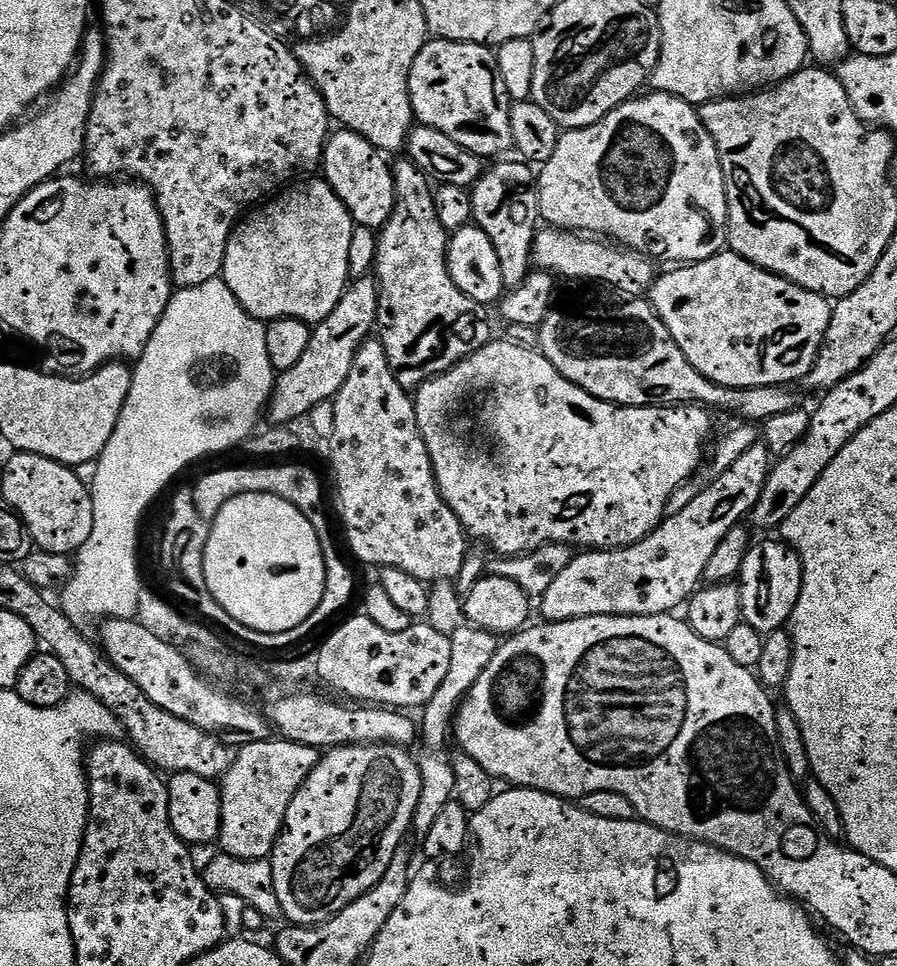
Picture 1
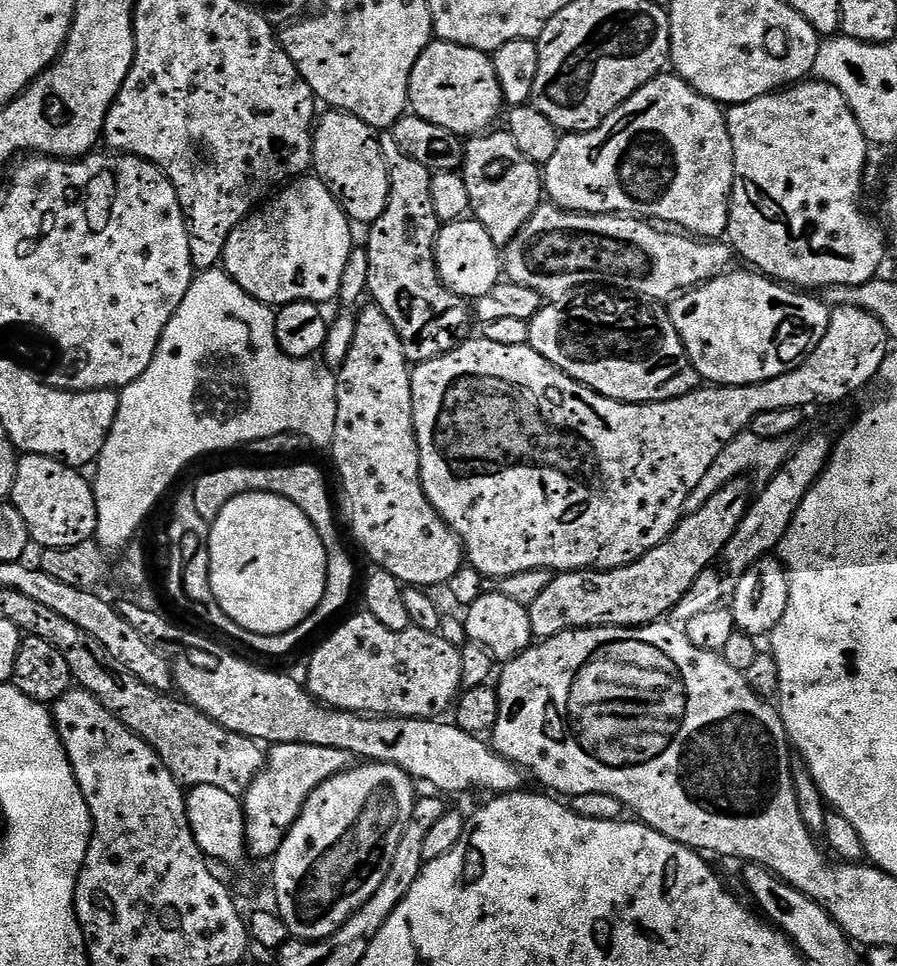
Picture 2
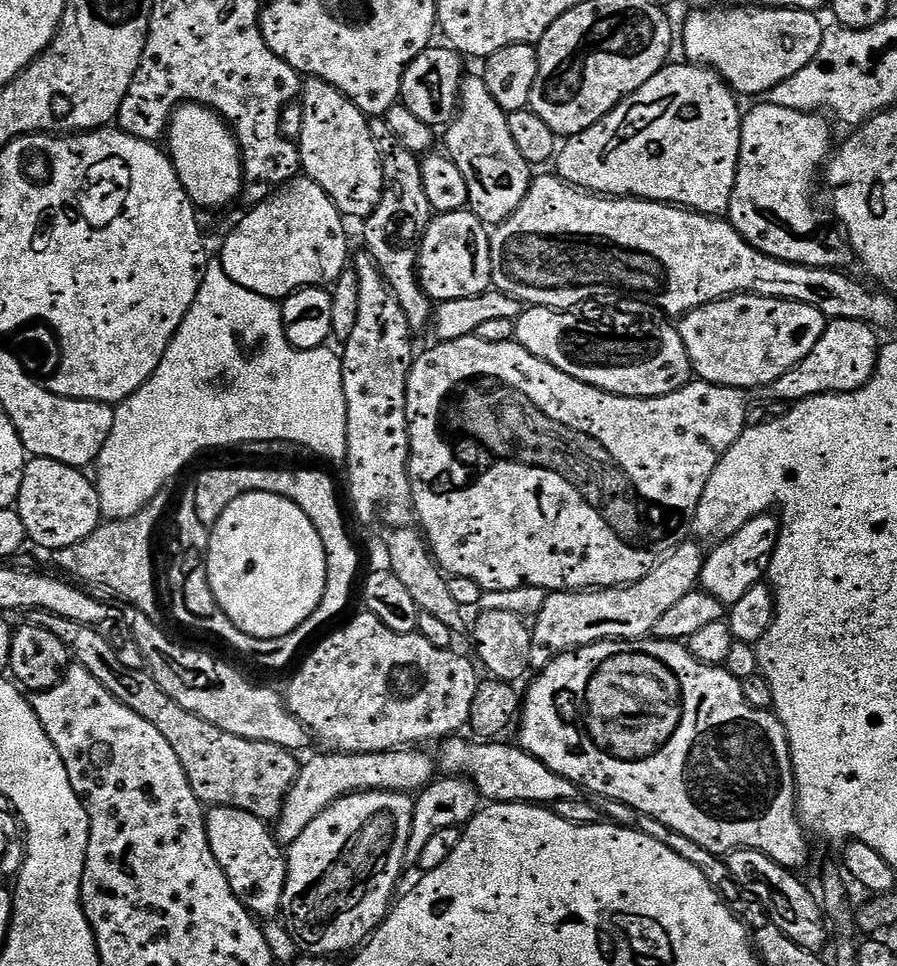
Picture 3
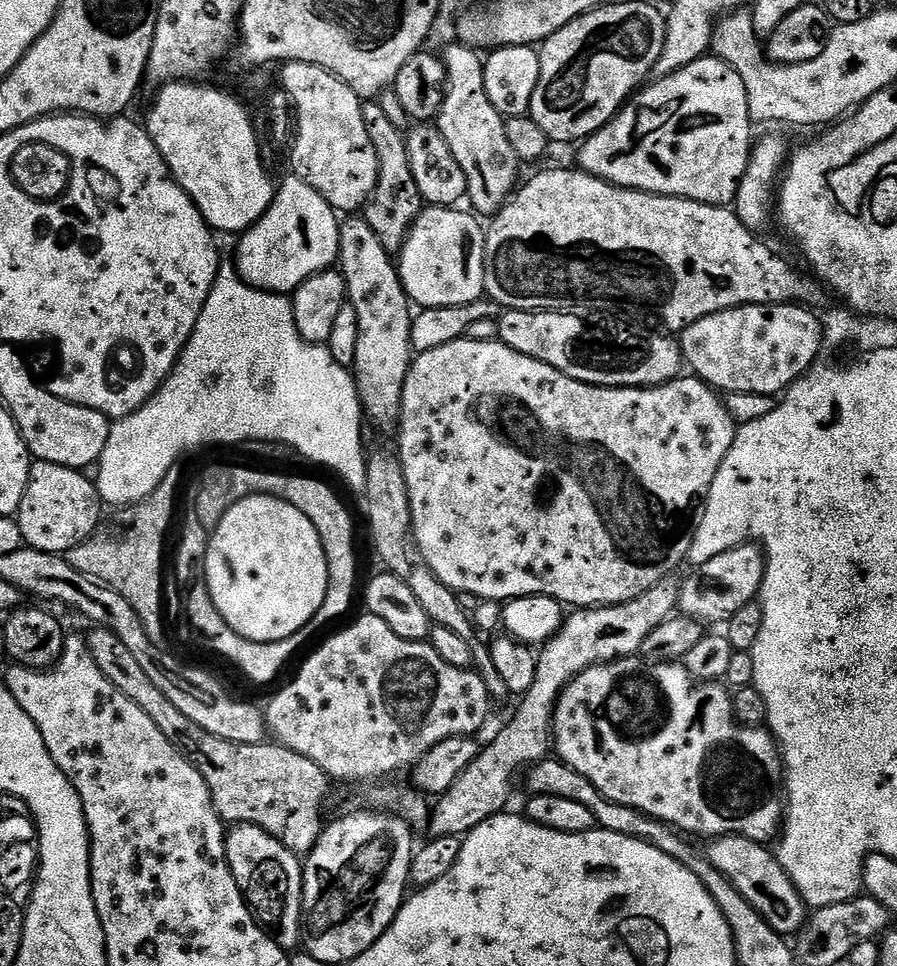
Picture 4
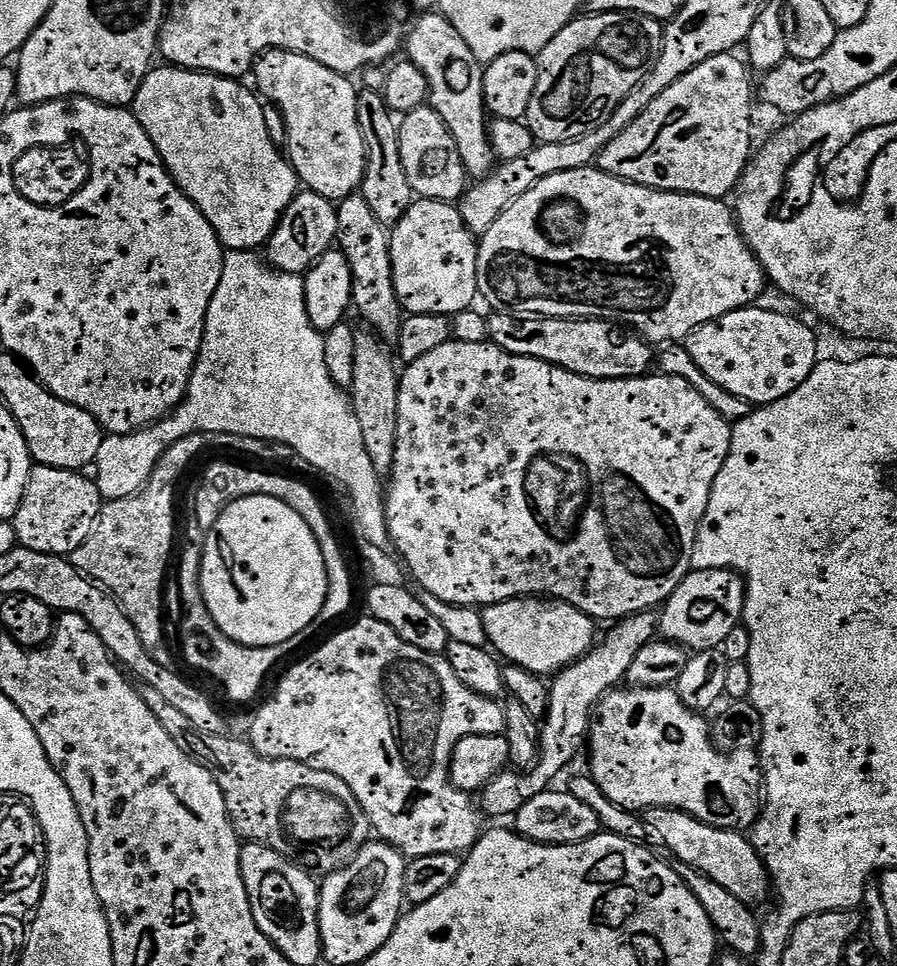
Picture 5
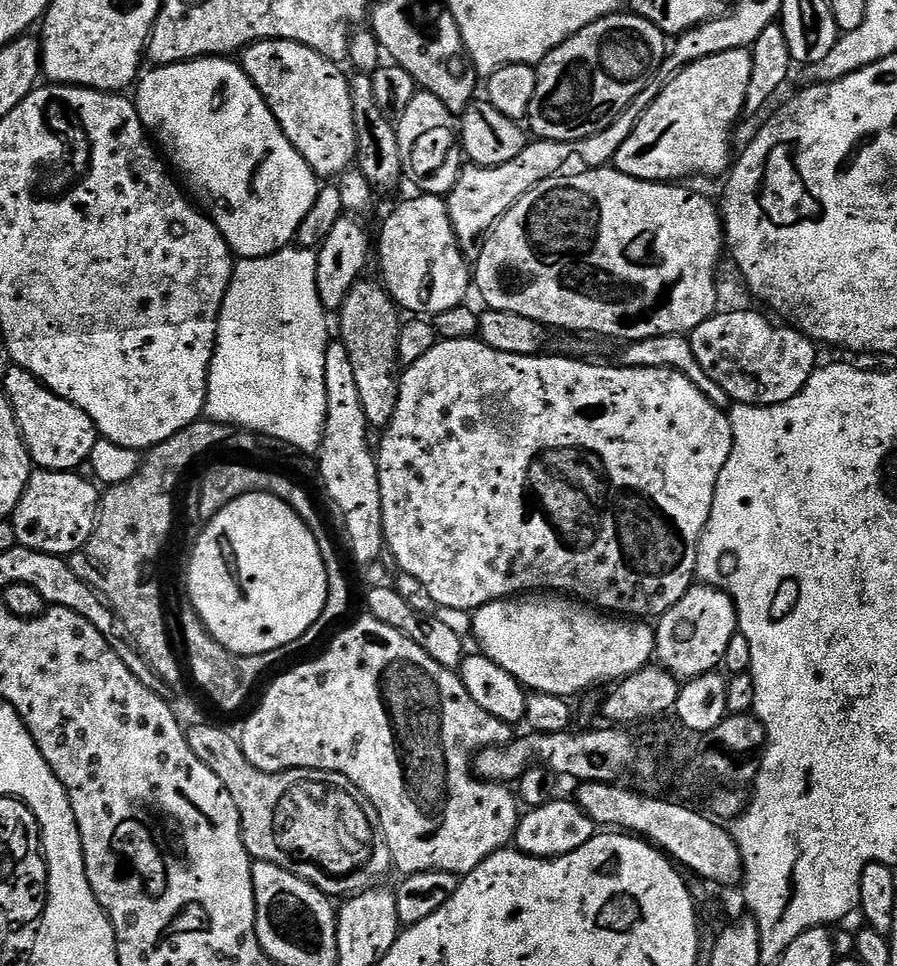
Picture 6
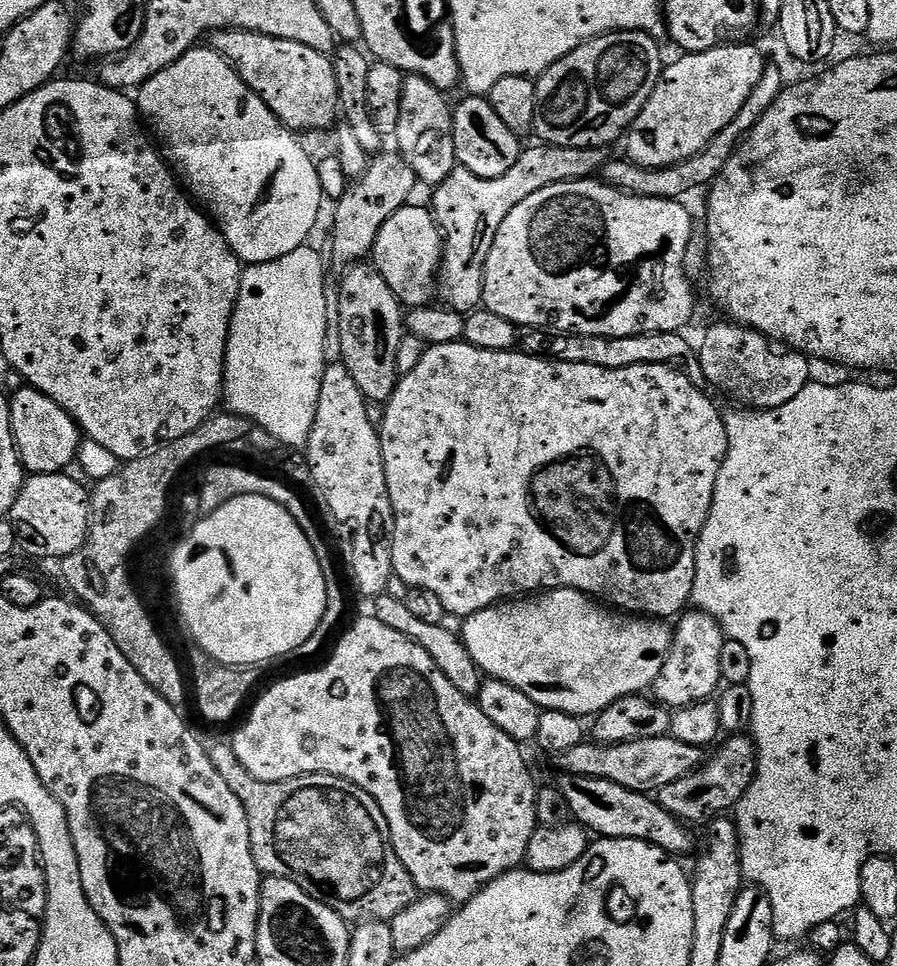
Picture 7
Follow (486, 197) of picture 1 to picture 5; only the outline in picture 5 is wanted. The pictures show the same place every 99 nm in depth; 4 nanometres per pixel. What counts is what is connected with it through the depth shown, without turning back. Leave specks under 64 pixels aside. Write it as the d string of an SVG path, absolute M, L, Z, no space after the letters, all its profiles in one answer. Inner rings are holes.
M433 10L417 19L411 25L406 41L406 56L422 70L428 80L430 106L446 122L450 134L454 134L454 142L458 146L458 154L464 163L464 171L469 177L483 178L489 176L497 167L498 153L490 135L490 113L484 104L484 70L485 65L474 56L474 50L462 42L458 30L439 11Z

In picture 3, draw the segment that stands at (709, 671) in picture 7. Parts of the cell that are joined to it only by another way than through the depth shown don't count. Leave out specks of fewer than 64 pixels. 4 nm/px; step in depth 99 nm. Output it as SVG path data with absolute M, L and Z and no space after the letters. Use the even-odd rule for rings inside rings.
M775 515L755 516L726 540L719 541L713 552L704 557L699 587L714 594L726 606L731 606L746 594L755 584L761 583L768 575L768 568L774 558L774 550L780 537L780 521Z

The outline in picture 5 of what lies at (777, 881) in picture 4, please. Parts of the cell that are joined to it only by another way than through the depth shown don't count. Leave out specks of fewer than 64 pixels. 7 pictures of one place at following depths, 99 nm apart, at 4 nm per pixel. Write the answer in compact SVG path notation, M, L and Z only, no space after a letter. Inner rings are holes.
M672 808L647 809L648 825L657 833L686 866L694 866L694 870L702 870L706 878L714 878L718 886L723 886L734 894L743 904L757 906L770 900L770 881L768 871L752 845L751 839L743 831L731 828L715 828L685 812L676 812Z

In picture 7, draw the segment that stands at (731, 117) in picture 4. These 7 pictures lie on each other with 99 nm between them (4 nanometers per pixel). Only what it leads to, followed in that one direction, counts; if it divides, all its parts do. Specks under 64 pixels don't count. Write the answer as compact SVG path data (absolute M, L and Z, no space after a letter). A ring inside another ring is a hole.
M725 42L718 48L711 48L705 52L690 52L681 55L667 65L660 73L660 81L650 94L646 106L636 116L632 127L626 133L628 140L627 159L640 168L669 168L672 164L680 164L684 160L691 160L700 155L704 147L717 134L731 124L732 119L746 106L746 98L758 86L766 67L766 59L755 43L736 44L740 42Z

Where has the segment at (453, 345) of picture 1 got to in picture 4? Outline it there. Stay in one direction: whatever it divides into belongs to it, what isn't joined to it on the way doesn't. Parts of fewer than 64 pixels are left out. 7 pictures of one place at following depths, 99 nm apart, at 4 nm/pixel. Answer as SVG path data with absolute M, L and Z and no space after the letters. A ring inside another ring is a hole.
M377 102L362 103L362 122L366 122L366 134L370 134L370 146L374 146L374 154L378 154L378 182L374 194L362 209L366 222L382 241L382 246L390 253L399 253L404 247L404 239L426 203L414 182L414 170L410 170L410 154L405 133L386 118L385 111Z

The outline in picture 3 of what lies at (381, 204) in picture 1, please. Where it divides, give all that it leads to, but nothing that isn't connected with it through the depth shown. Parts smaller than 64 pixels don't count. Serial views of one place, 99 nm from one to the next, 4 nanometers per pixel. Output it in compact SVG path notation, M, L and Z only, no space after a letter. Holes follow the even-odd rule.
M308 78L302 84L304 117L300 120L300 167L334 202L341 216L366 218L374 214L382 198L384 179L380 152L372 137L369 117L345 98L338 89L326 82Z

